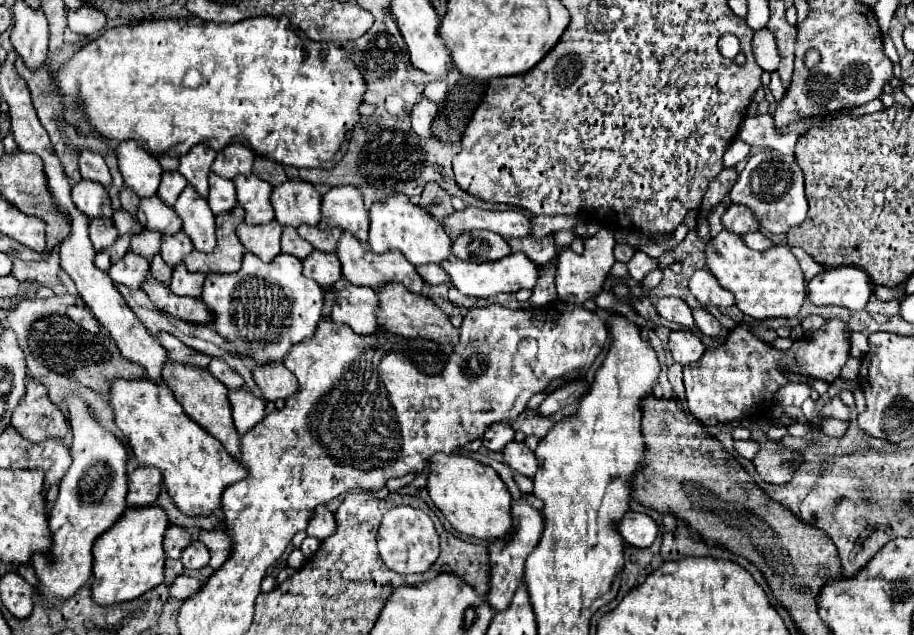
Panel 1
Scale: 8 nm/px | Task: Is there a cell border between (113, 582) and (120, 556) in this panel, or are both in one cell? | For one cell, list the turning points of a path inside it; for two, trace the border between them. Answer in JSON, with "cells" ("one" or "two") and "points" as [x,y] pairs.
{"cells":"one","points":[[122,575],[124,565]]}

